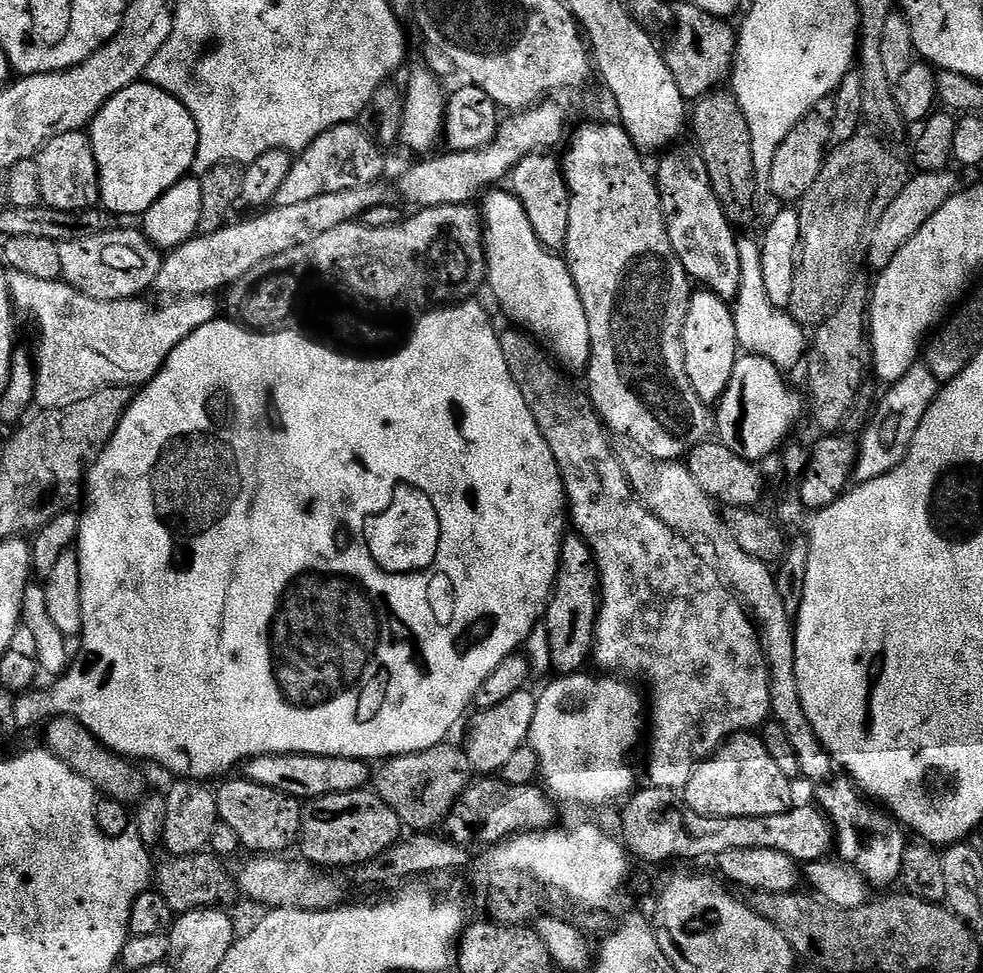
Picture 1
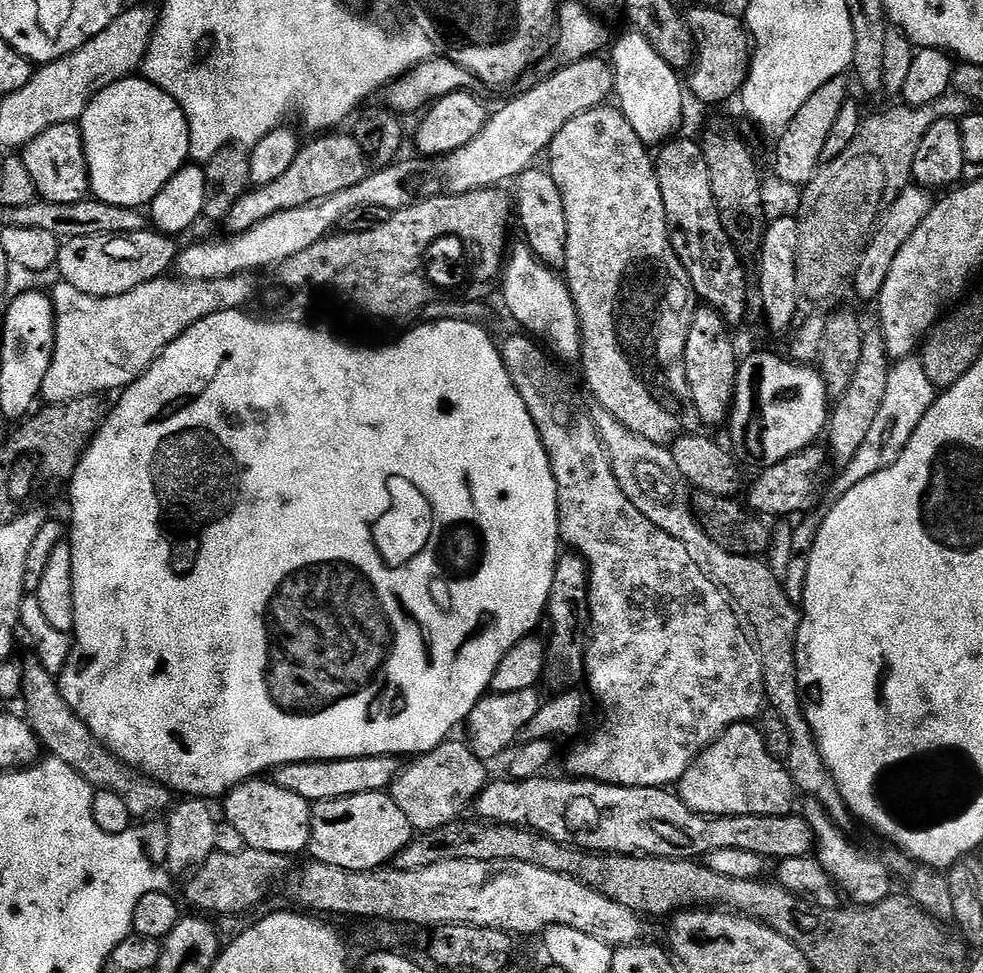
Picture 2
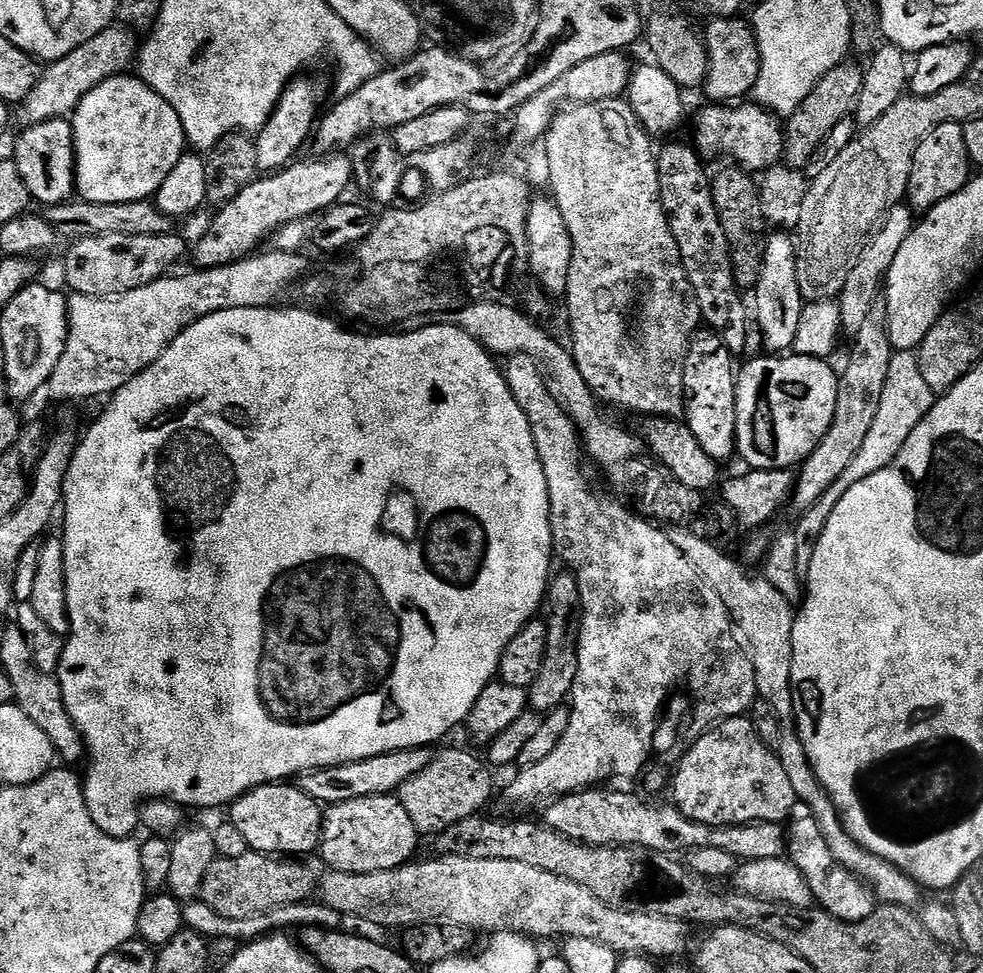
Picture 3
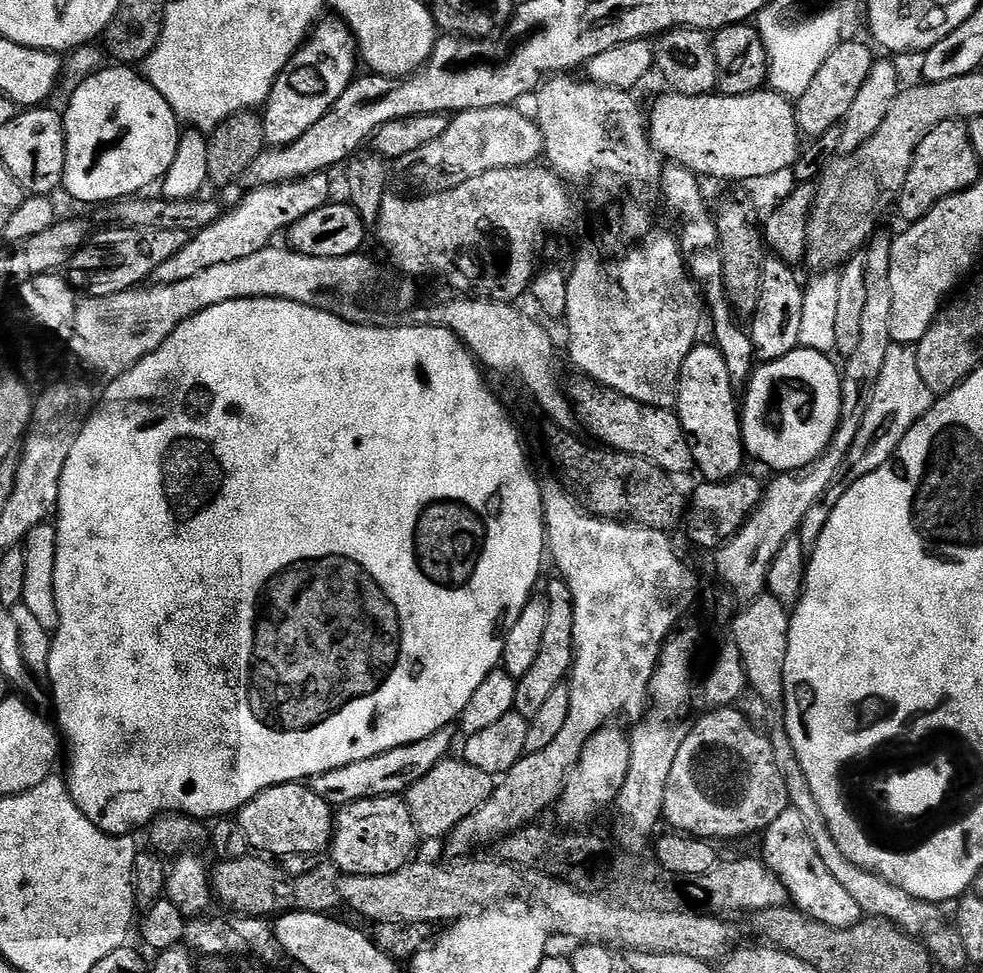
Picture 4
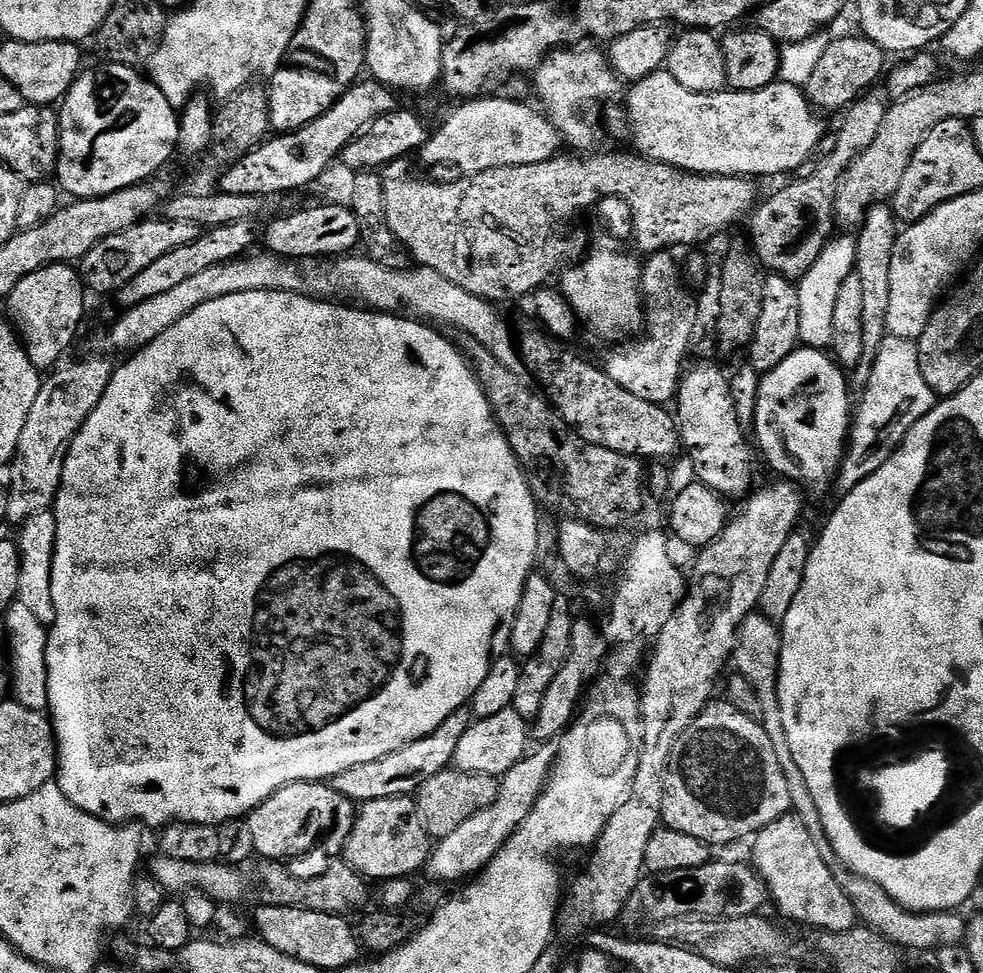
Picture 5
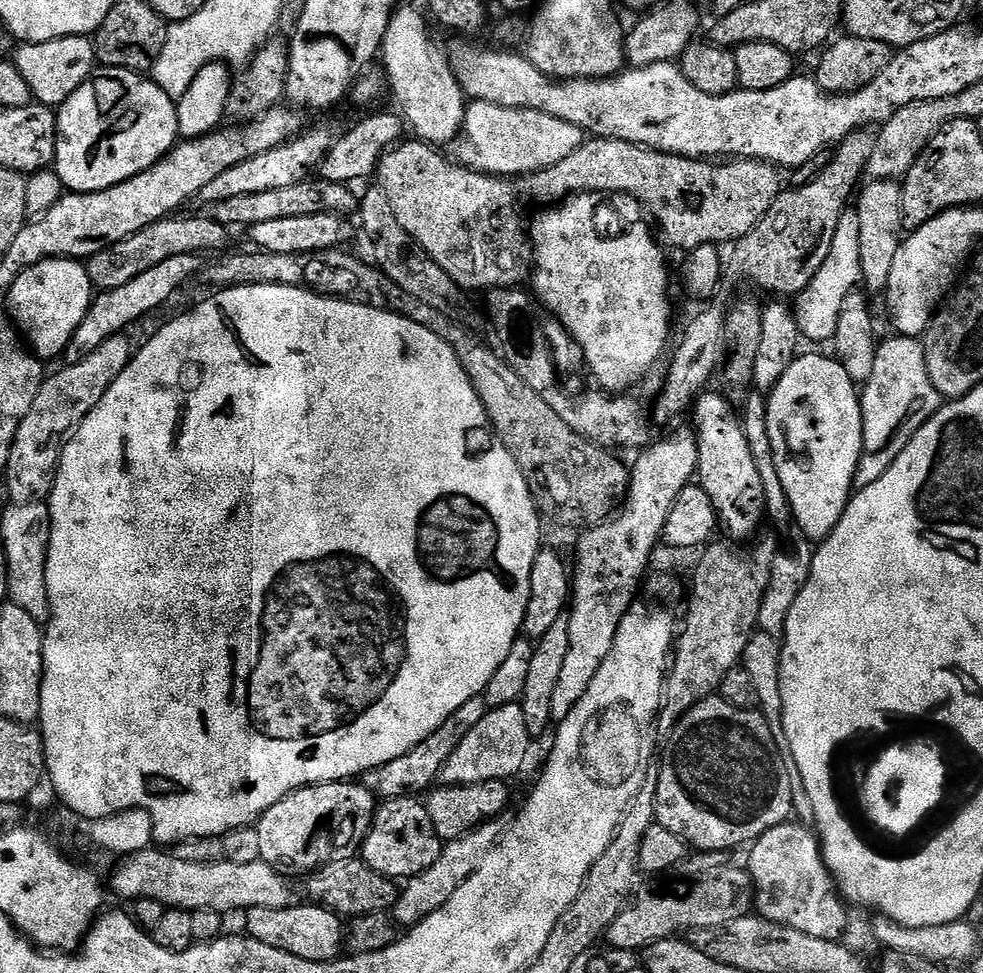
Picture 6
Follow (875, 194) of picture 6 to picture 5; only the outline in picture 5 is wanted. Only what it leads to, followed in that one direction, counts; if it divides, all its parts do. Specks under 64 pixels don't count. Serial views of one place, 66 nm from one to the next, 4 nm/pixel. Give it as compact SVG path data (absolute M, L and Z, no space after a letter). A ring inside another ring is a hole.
M887 203L868 209L863 224L855 233L856 270L854 275L862 282L862 332L865 357L875 357L888 335L886 314L890 314L890 262L898 235L898 221Z

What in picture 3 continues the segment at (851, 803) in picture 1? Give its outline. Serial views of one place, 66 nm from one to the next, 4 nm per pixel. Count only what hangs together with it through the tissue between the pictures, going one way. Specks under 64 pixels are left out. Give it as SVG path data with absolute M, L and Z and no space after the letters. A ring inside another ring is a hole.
M799 802L792 808L792 815L786 824L786 856L802 874L802 878L806 878L813 901L834 918L842 922L862 922L862 918L870 918L878 906L872 889L853 872L847 872L830 854L826 838L822 838L822 830L818 830L818 822L810 806Z

